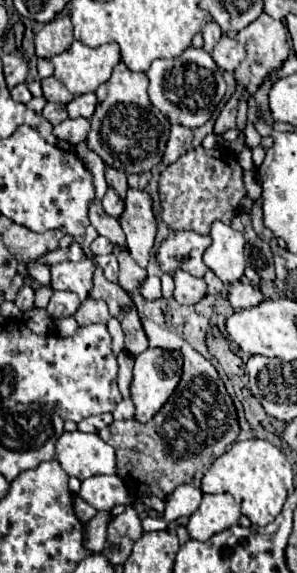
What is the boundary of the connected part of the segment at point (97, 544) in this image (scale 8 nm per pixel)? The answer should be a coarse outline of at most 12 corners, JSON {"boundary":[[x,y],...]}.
{"boundary":[[98,512],[84,526],[88,554],[102,552],[110,512]]}

